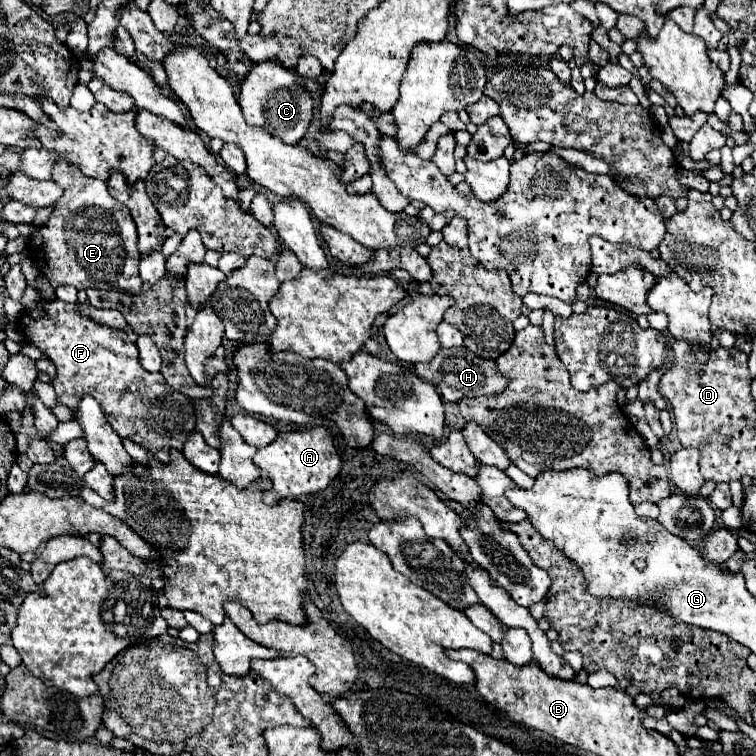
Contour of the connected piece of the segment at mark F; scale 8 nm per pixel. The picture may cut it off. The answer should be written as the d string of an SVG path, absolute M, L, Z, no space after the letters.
M41 300L39 306L31 312L23 312L21 326L25 338L35 344L57 368L57 380L53 384L57 400L77 412L77 406L83 396L93 396L103 408L111 428L119 438L127 438L145 450L149 450L159 462L169 460L169 450L183 450L187 434L195 430L197 416L193 398L173 390L163 382L159 372L147 372L139 364L137 346L129 342L127 334L101 326L89 318L79 316L77 304L55 302L49 304Z

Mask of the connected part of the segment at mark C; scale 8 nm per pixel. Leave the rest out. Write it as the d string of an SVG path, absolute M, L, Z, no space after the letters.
M273 60L257 62L243 78L239 106L243 108L243 116L249 126L263 128L273 138L281 138L285 144L297 144L305 136L313 118L313 98L303 86L303 78Z

